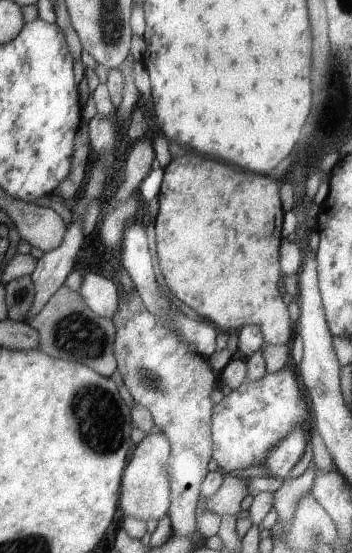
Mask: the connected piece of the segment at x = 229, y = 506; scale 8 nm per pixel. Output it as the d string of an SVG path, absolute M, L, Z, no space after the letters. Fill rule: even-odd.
M232 473L223 475L222 485L211 498L204 498L201 509L206 508L219 516L237 514L241 508L239 502L247 495L247 482L250 478L236 477Z

